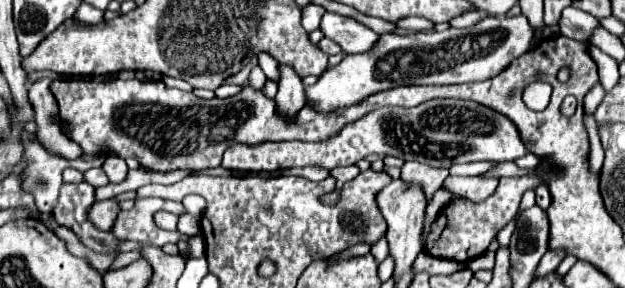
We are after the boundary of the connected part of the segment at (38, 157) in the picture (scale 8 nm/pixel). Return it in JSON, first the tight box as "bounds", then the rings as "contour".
{"bounds":[23,132,69,212],"contour":[[[23,132],[23,142],[23,160],[27,162],[27,170],[23,172],[25,188],[33,192],[41,212],[51,212],[59,196],[59,172],[63,172],[63,164],[69,164],[69,160],[49,154],[37,140],[31,140],[27,132]]]}

